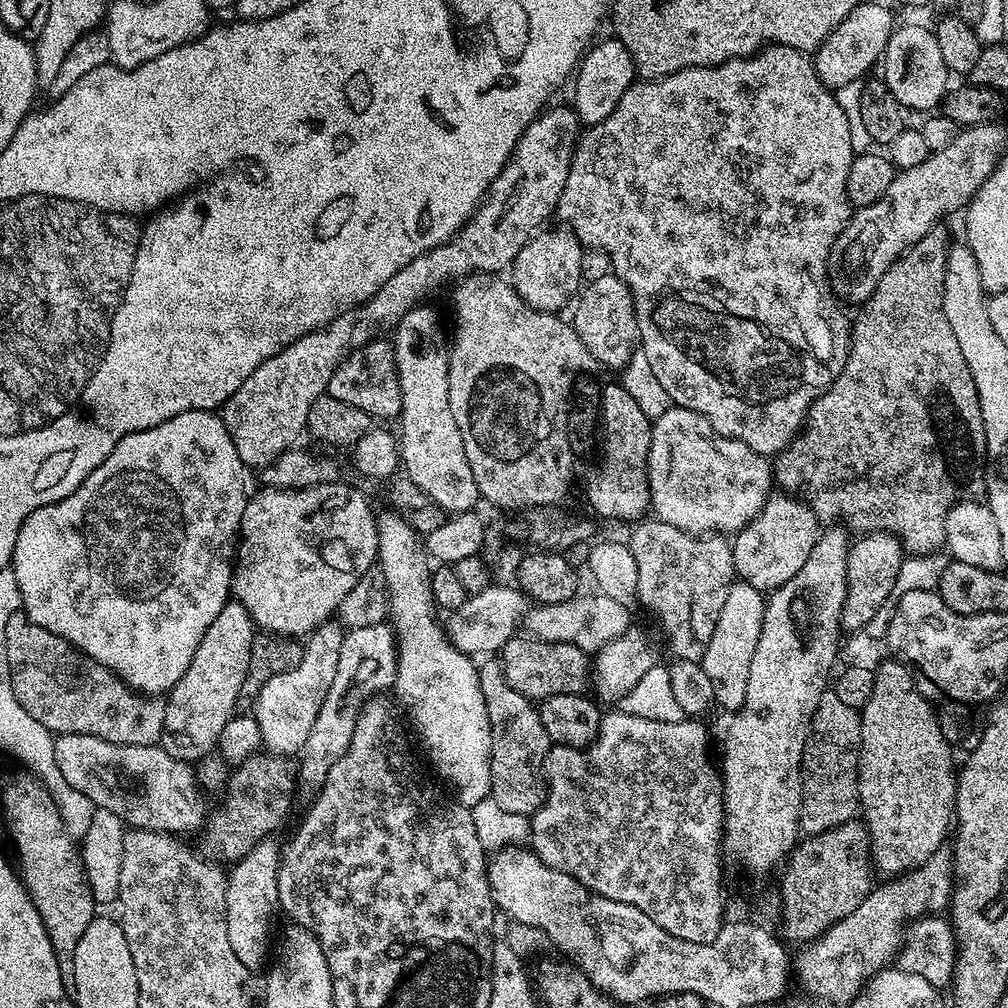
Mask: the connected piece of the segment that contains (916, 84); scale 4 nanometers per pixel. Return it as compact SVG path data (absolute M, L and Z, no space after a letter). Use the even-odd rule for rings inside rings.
M908 24L905 28L897 27L888 39L888 45L882 57L884 85L894 94L894 98L905 110L913 108L916 112L927 113L935 109L949 91L950 71L942 60L935 31L931 27L923 28L920 24Z

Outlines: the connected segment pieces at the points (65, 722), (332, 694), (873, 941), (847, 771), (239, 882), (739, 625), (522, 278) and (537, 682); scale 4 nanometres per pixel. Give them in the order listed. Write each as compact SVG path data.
M17 610L6 622L5 644L8 647L14 698L30 714L30 718L42 722L53 734L90 734L94 738L102 738L106 742L122 746L150 746L161 743L160 736L165 735L163 699L153 698L128 687L115 672L102 666L97 660L91 660L79 648L72 647L69 640L38 626L23 611Z
M387 623L362 626L360 629L349 628L344 633L342 650L338 654L338 666L334 674L334 682L330 682L330 690L322 702L322 710L318 710L318 718L314 718L314 726L306 738L304 747L298 756L298 780L312 790L324 787L326 774L330 774L330 766L342 758L348 749L350 738L354 734L356 719L365 700L380 693L387 693L396 683L396 634Z
M947 847L939 848L921 868L880 883L868 893L858 910L850 910L846 918L830 926L813 942L808 942L812 944L805 943L804 952L797 956L795 953L795 979L797 976L804 980L806 987L821 992L828 1000L847 1001L855 997L877 972L883 972L897 959L905 940L905 925L951 905L954 887L952 853Z
M829 690L824 693L822 702L818 702L818 710L812 716L812 730L808 742L804 746L802 775L804 778L804 797L800 807L801 833L816 836L834 826L842 826L861 811L860 712L846 706L846 702L842 702L842 698L838 698L835 691Z
M268 837L254 846L250 854L237 861L227 873L228 882L226 890L226 918L227 918L227 938L230 939L230 946L233 947L234 954L238 960L251 972L258 972L267 965L272 940L272 924L274 914L278 912L277 880L279 861L281 859L282 846L273 837Z
M743 582L733 583L726 598L726 606L722 606L718 626L714 626L714 634L704 651L702 663L708 684L714 686L714 701L719 707L721 704L728 714L736 713L746 698L746 681L750 678L750 661L754 658L754 649L758 647L758 634L762 634L765 603L765 593L754 586Z
M557 227L557 232L541 230L518 250L510 269L510 283L524 304L539 312L559 313L581 291L580 267L586 251L579 238L567 227Z
M517 634L506 642L506 646L501 648L498 653L498 661L504 669L504 676L509 686L521 692L522 695L533 702L539 702L550 698L554 694L580 694L587 689L590 684L590 656L583 652L578 646L573 644L555 644L529 638L527 635Z

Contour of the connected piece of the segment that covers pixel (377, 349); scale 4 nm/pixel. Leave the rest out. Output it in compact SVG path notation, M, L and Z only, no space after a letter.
M381 338L354 350L354 354L350 354L350 358L346 358L334 370L328 383L327 395L338 398L338 402L346 402L346 406L358 406L358 410L373 418L399 417L402 394L391 343Z

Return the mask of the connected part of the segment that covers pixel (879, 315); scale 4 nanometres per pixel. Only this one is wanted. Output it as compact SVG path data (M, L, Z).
M939 224L928 231L922 238L914 244L914 246L907 249L903 255L894 262L894 266L890 266L890 270L882 276L878 286L875 287L874 294L871 295L869 300L864 301L860 312L856 316L856 321L853 322L852 328L850 327L850 343L848 345L848 357L846 362L842 366L842 370L837 374L836 381L829 386L815 402L808 407L808 417L804 420L804 427L797 432L796 436L789 442L784 451L779 453L774 460L774 480L777 485L780 484L785 493L795 494L804 503L810 505L814 510L814 514L821 520L821 522L836 522L839 521L841 525L847 526L853 533L867 534L870 532L888 532L892 536L897 536L900 540L900 545L904 547L905 553L913 556L927 556L929 554L936 554L945 547L944 535L946 534L946 520L948 511L951 510L960 501L965 498L976 498L984 492L984 470L985 465L982 461L985 459L984 447L986 446L986 438L984 437L984 427L982 426L981 408L980 403L977 400L977 390L973 384L972 375L969 372L969 367L966 366L966 360L962 355L962 350L959 349L958 338L954 335L954 330L950 327L950 322L946 319L945 311L942 310L942 294L944 293L945 284L945 270L947 268L948 249L950 247L950 241L948 241L948 232L944 228L945 225Z

